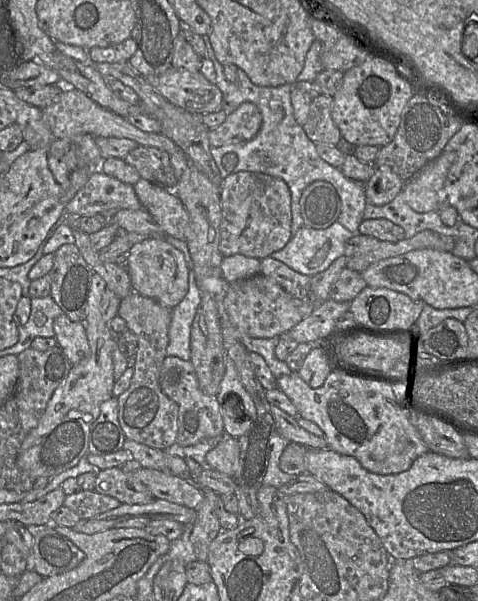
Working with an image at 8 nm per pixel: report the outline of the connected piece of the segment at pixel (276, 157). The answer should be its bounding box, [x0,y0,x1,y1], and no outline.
[202,36,367,237]

